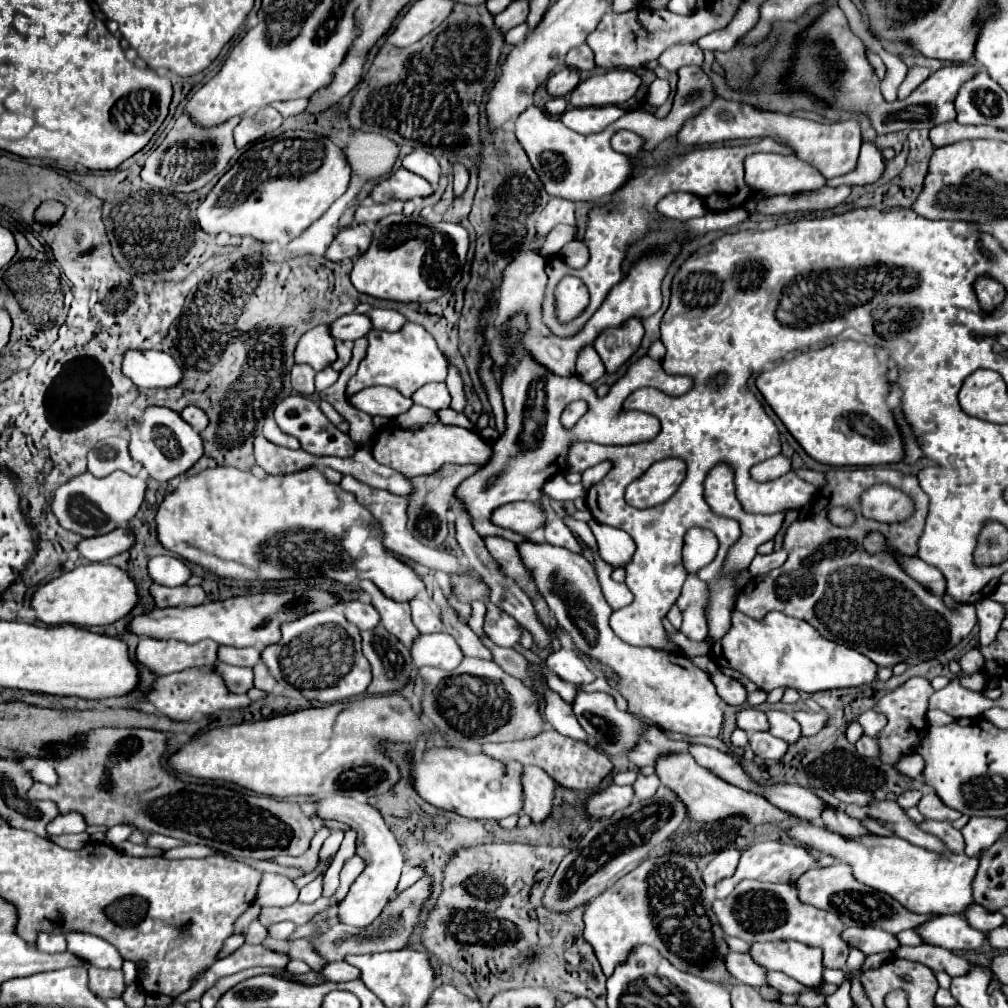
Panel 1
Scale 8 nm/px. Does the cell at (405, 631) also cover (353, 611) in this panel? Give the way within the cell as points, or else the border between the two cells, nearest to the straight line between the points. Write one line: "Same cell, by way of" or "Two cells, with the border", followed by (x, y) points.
Two cells, with the border (368, 599), (373, 604), (373, 607), (376, 608), (376, 610), (378, 611), (378, 614), (381, 618), (381, 625)

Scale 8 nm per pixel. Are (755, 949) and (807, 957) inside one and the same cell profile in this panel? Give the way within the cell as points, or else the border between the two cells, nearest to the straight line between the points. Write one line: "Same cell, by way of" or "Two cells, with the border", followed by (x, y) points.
Same cell, by way of (756, 955), (787, 961)

